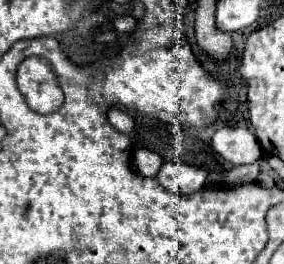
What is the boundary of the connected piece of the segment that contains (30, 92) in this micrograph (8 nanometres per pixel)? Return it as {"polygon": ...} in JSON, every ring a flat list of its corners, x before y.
{"polygon":[[25,58,17,68,17,86,25,102,41,112,49,114,63,102,63,90,59,88,57,76,43,58]]}

